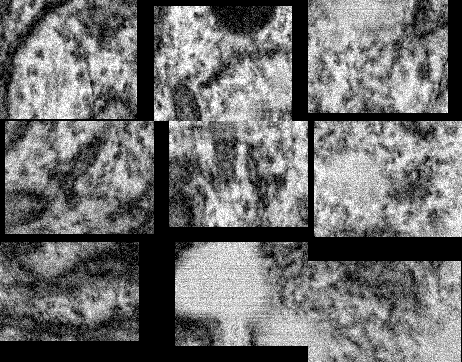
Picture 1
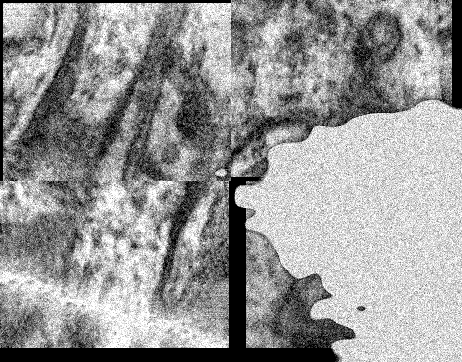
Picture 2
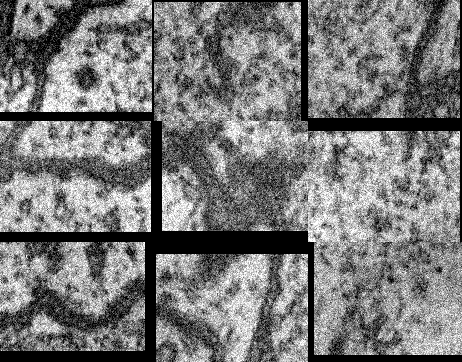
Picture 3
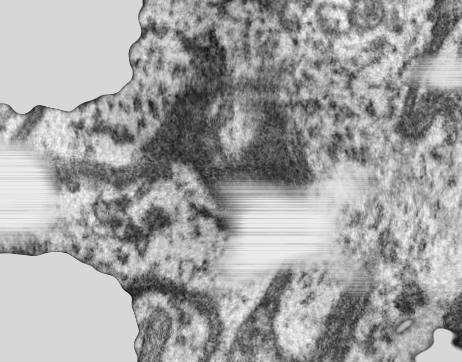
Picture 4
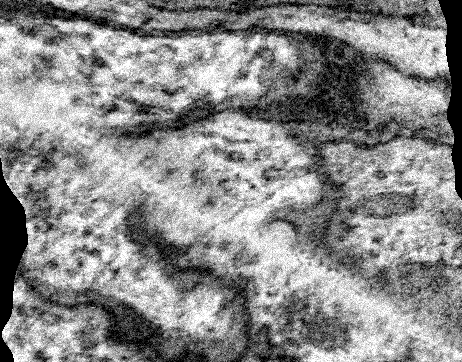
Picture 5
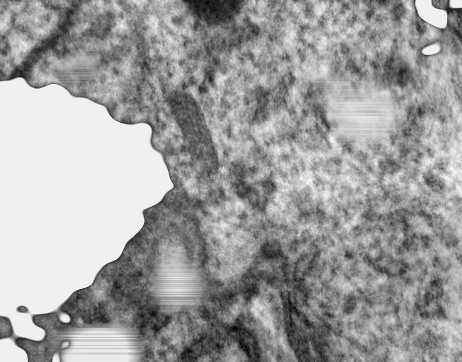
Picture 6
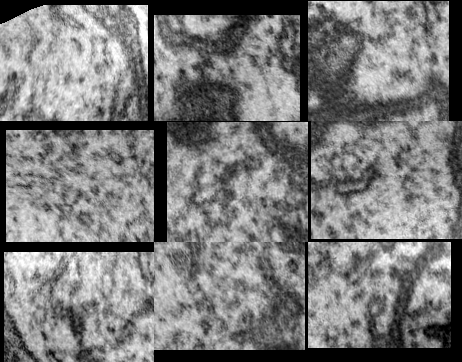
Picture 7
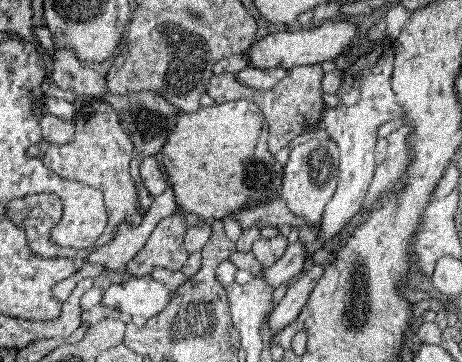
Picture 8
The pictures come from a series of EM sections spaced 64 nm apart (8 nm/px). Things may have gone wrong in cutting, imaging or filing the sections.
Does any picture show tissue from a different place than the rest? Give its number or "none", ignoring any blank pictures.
8

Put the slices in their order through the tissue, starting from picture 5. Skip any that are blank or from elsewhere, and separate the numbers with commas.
5, 2, 4, 3, 7, 6, 1

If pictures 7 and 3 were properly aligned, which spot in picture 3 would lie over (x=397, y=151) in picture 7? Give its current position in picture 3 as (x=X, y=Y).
(x=76, y=135)

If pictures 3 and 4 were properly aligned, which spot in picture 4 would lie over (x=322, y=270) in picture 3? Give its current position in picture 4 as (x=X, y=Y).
(x=321, y=279)

